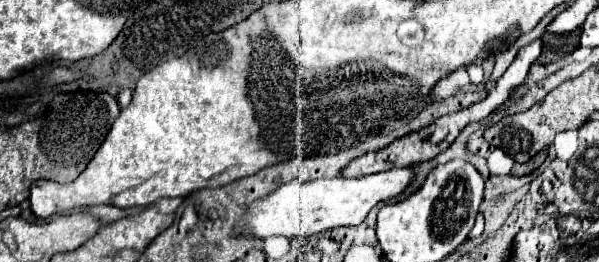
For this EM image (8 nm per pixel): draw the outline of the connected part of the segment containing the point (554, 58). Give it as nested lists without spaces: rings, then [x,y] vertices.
[[[578,30],[570,32],[570,34],[548,34],[544,38],[544,48],[542,54],[538,58],[540,64],[550,64],[550,62],[558,62],[562,60],[566,54],[574,52],[574,44],[578,42]]]

